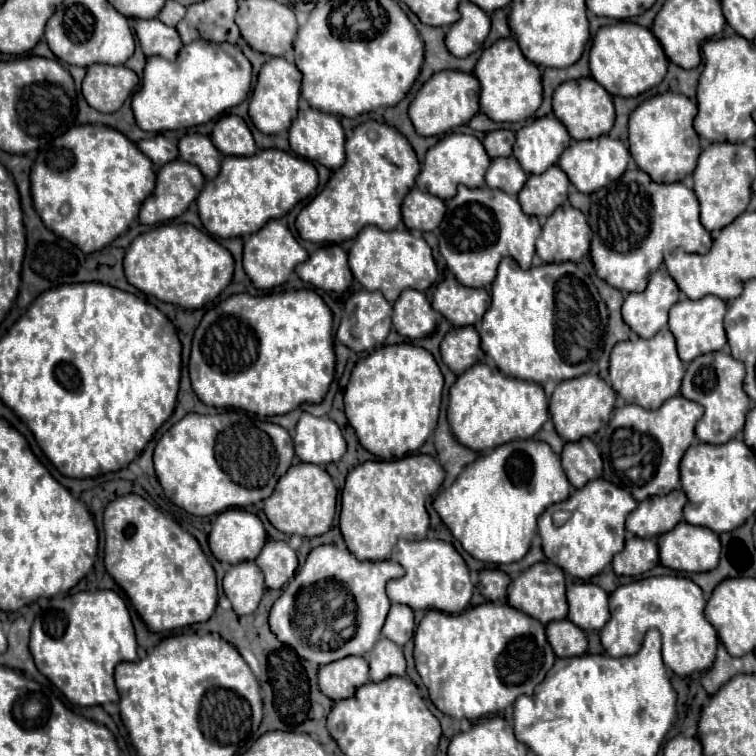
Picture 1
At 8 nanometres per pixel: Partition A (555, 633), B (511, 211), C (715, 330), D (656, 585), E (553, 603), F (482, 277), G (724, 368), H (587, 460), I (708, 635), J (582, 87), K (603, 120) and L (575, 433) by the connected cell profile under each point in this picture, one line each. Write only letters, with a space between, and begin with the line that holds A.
A
B F
C
D I
E
G
H
J K
L

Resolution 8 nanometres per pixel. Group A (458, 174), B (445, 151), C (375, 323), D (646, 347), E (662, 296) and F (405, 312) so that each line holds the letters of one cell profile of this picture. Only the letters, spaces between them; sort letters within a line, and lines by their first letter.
A B
C
D
E
F

